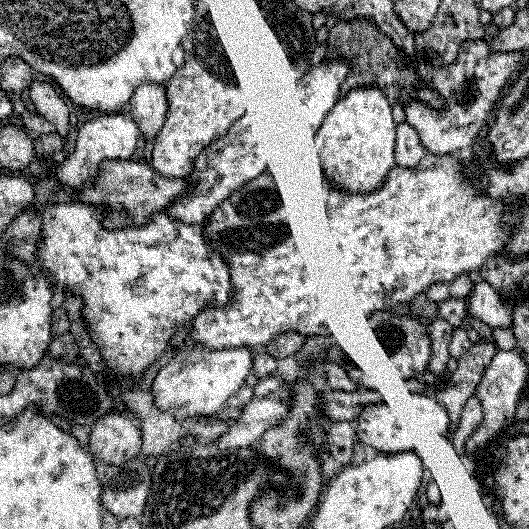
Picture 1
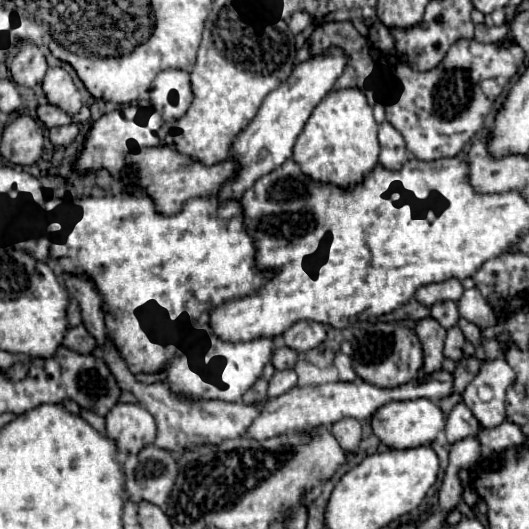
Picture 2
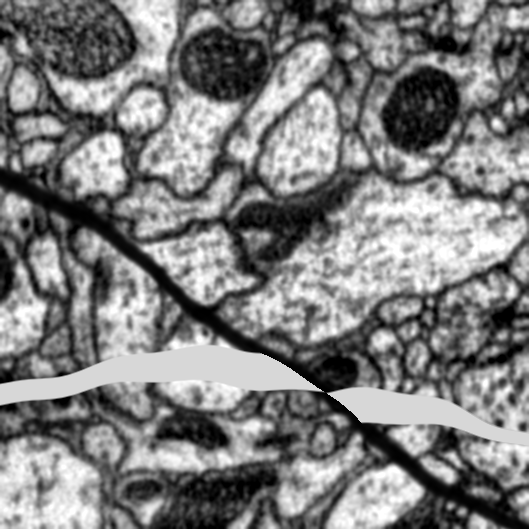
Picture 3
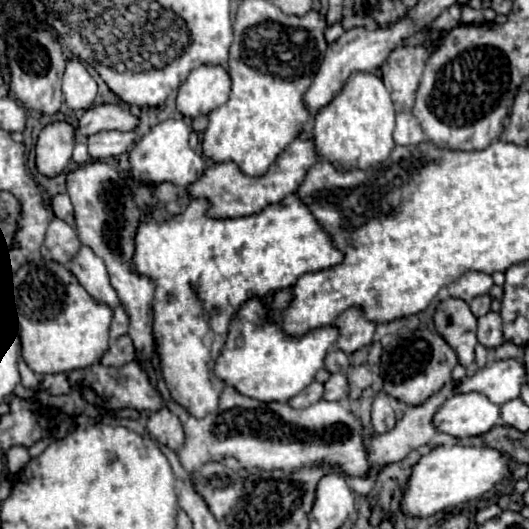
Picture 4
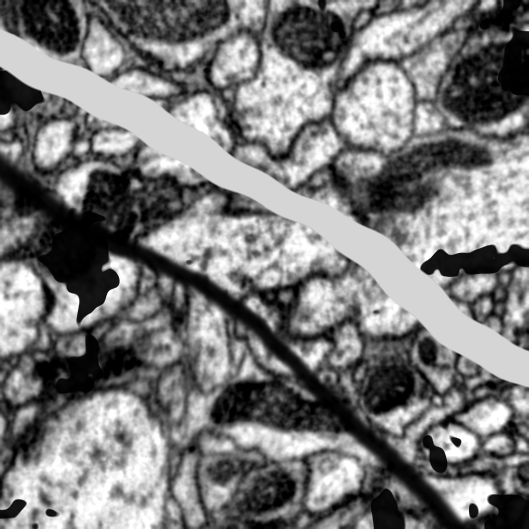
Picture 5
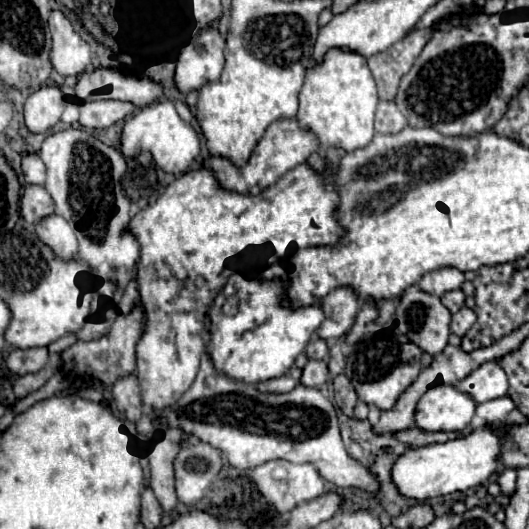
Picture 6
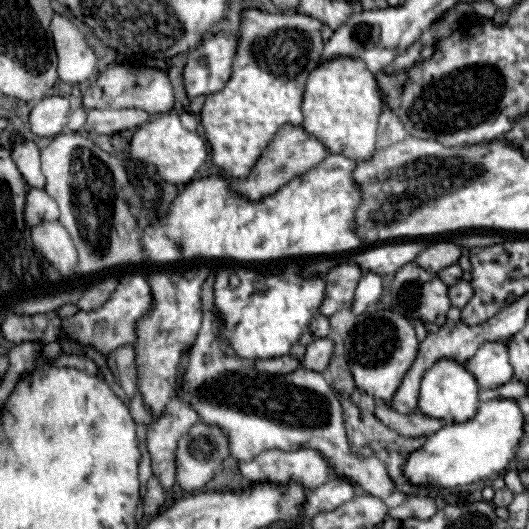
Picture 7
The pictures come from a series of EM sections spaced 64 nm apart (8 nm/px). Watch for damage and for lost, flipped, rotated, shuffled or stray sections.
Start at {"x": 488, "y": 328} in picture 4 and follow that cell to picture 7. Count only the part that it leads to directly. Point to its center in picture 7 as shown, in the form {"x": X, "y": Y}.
{"x": 461, "y": 293}

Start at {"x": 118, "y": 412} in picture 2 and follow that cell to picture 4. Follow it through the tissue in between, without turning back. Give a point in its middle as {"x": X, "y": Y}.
{"x": 165, "y": 426}

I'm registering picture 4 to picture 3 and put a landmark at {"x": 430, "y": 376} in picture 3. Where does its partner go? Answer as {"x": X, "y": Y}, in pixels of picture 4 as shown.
{"x": 503, "y": 350}

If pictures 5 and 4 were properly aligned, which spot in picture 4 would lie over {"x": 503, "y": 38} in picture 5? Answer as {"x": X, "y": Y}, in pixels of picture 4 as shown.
{"x": 478, "y": 39}

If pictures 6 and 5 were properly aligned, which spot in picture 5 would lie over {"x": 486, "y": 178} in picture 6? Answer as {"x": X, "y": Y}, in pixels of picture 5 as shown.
{"x": 528, "y": 171}

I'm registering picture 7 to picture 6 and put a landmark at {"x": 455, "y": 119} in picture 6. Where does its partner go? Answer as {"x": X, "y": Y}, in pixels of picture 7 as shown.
{"x": 457, "y": 136}

